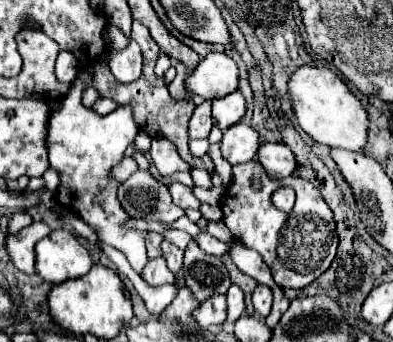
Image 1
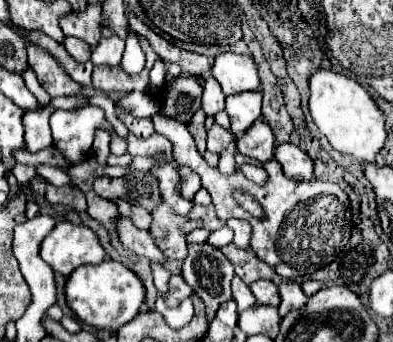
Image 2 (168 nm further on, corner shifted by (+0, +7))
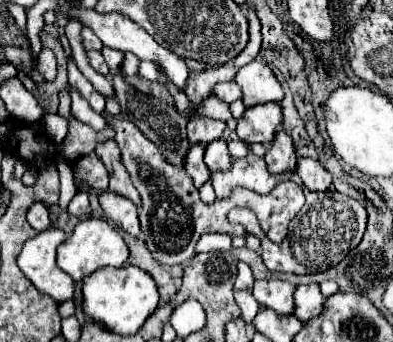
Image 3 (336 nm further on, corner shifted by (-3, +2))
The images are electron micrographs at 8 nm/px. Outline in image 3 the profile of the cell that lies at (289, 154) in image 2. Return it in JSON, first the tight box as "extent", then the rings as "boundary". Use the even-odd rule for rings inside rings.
{"extent":[297,157,331,191],"boundary":[[[301,157],[297,165],[297,175],[303,179],[305,187],[311,191],[327,191],[331,187],[331,175],[315,159]]]}

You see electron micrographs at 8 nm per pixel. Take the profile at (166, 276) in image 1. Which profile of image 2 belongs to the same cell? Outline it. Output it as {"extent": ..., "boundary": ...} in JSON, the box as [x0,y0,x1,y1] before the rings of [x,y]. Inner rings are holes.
{"extent":[116,218,166,264],"boundary":[[[118,218],[116,220],[116,230],[120,234],[120,242],[136,252],[138,256],[146,256],[148,260],[152,262],[158,262],[158,264],[164,264],[166,262],[166,256],[164,252],[156,246],[154,238],[150,236],[150,232],[144,232],[144,230],[136,230],[136,226],[128,220],[128,218]]]}

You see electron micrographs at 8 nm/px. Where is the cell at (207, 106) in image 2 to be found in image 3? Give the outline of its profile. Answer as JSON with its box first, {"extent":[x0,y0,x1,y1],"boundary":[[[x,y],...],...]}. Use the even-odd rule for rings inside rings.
{"extent":[215,81,241,103],"boundary":[[[229,81],[229,83],[217,83],[215,85],[215,93],[221,101],[227,101],[227,103],[233,103],[237,99],[241,99],[241,87],[235,85],[235,81]]]}

